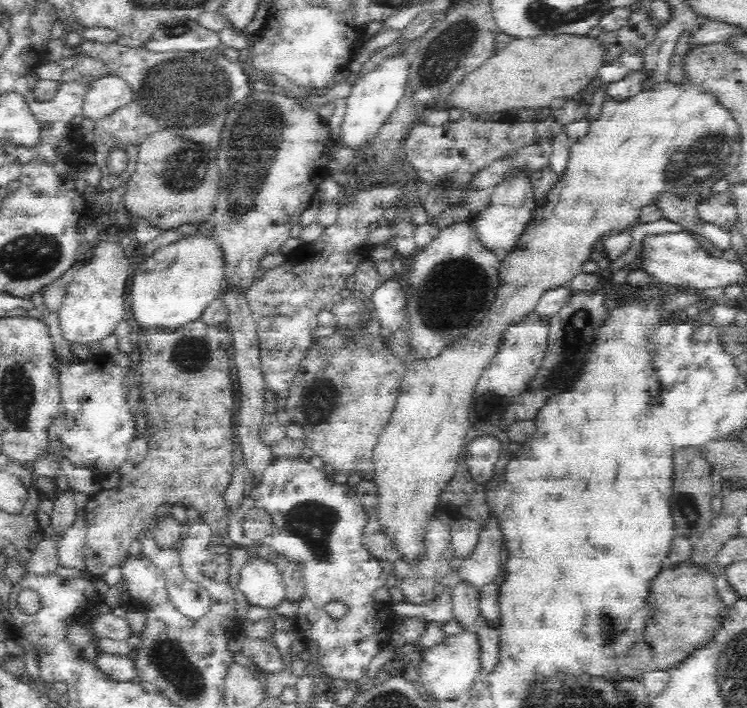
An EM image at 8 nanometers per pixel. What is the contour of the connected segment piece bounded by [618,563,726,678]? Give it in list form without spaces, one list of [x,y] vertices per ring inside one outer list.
[[[686,563],[678,564],[674,570],[665,568],[650,588],[650,616],[644,630],[646,644],[634,644],[626,656],[618,658],[618,670],[622,676],[642,678],[646,672],[655,669],[670,671],[670,668],[685,662],[698,648],[706,646],[720,628],[720,618],[726,605],[715,589],[716,573],[708,571],[707,566]]]

